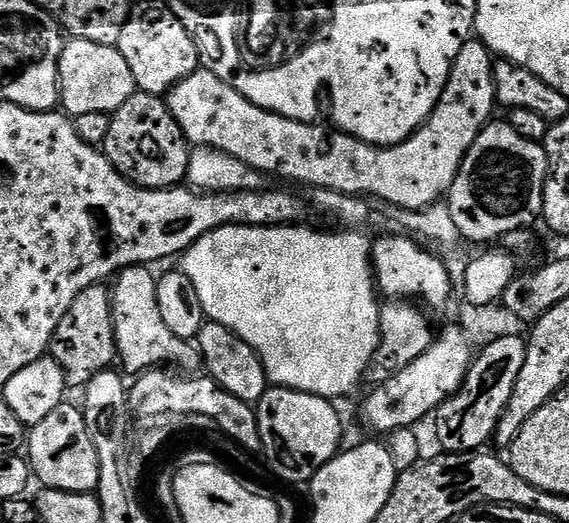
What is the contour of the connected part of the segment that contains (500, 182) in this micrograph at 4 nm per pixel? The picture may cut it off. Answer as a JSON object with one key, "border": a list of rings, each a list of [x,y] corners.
{"border":[[[493,120],[489,122],[486,128],[482,128],[482,132],[478,136],[478,140],[474,140],[474,144],[470,148],[470,152],[466,152],[466,156],[462,160],[462,164],[458,168],[458,176],[454,180],[454,184],[450,187],[446,195],[446,203],[450,210],[451,216],[454,218],[454,222],[458,226],[458,232],[464,240],[469,242],[488,242],[484,244],[492,244],[495,240],[502,240],[510,232],[515,230],[522,230],[531,227],[532,221],[539,219],[544,212],[544,185],[546,184],[546,176],[548,175],[548,157],[544,151],[543,145],[539,142],[531,142],[526,140],[523,136],[518,136],[518,132],[514,132],[512,127],[507,120]]]}

